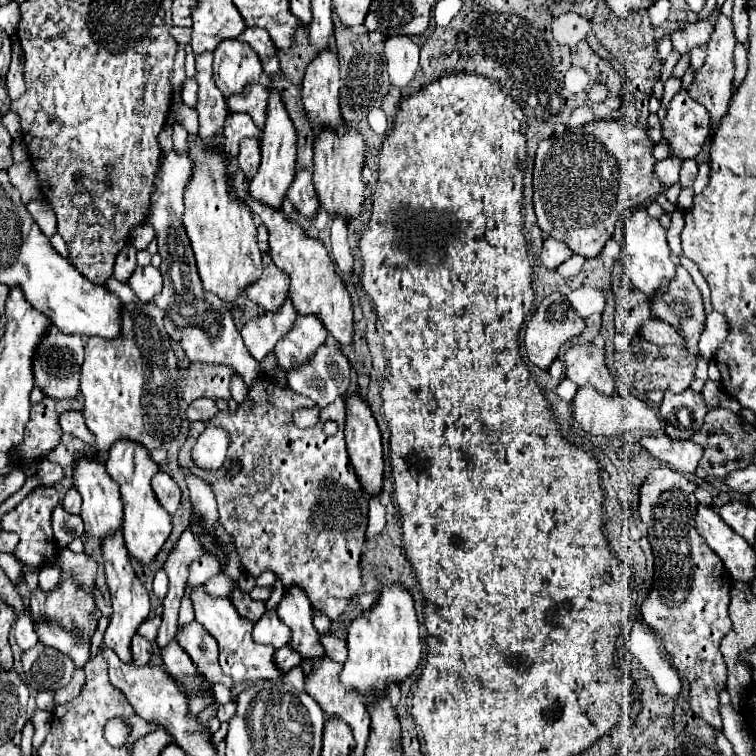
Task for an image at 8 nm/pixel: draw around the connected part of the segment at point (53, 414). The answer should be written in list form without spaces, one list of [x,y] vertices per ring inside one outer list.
[[[44,398],[38,404],[32,404],[30,408],[30,422],[26,426],[26,434],[20,446],[12,450],[12,460],[16,466],[32,464],[36,460],[46,458],[60,442],[62,430],[58,426],[58,416],[62,412],[82,412],[80,398],[70,400],[56,400],[56,398]]]

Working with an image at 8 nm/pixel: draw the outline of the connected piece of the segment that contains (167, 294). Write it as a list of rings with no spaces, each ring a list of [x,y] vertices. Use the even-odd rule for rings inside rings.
[[[164,152],[164,160],[160,162],[160,170],[154,180],[154,194],[150,204],[150,216],[146,218],[154,230],[158,240],[158,254],[162,256],[160,272],[164,276],[164,290],[154,298],[154,304],[166,312],[164,326],[172,340],[180,342],[186,356],[196,362],[214,362],[232,366],[242,378],[246,388],[252,388],[256,380],[262,376],[260,364],[248,354],[240,332],[232,322],[232,314],[214,294],[206,294],[202,288],[202,280],[196,270],[194,252],[190,248],[190,240],[184,232],[182,214],[184,214],[184,188],[190,182],[194,162],[188,152]]]

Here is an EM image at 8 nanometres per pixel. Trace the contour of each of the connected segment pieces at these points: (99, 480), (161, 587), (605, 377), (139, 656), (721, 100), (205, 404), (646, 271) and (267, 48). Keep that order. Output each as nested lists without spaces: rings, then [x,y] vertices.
[[[86,460],[74,464],[74,488],[82,496],[82,520],[84,530],[92,538],[106,538],[122,528],[122,502],[118,496],[118,484],[114,484],[106,472],[104,460]]]
[[[158,570],[156,572],[156,578],[154,578],[154,596],[158,600],[164,600],[166,598],[166,592],[168,592],[168,576],[164,570]]]
[[[594,344],[572,346],[564,354],[564,372],[576,386],[594,386],[604,396],[614,392],[614,378],[604,362],[604,348]]]
[[[136,634],[132,640],[132,654],[134,654],[134,664],[146,666],[152,658],[152,644],[146,638]]]
[[[720,16],[718,18],[718,24],[712,32],[712,38],[708,40],[708,52],[706,52],[706,60],[702,64],[702,68],[694,74],[694,82],[690,84],[688,88],[688,94],[692,100],[696,100],[698,104],[702,104],[708,114],[710,114],[710,120],[712,122],[718,122],[726,110],[728,110],[728,104],[730,104],[730,98],[732,98],[732,78],[734,78],[734,64],[732,64],[732,52],[734,52],[734,32],[732,32],[732,22],[730,18],[726,16]]]
[[[196,400],[194,404],[190,404],[188,408],[188,420],[190,422],[196,422],[196,420],[202,420],[202,422],[208,422],[212,416],[216,416],[220,412],[220,408],[216,406],[214,400]]]
[[[636,210],[624,224],[624,254],[622,254],[622,264],[624,264],[624,272],[630,276],[632,284],[642,290],[648,298],[654,296],[654,292],[658,292],[658,288],[662,288],[662,284],[666,284],[666,280],[672,280],[674,276],[674,262],[670,260],[670,246],[666,242],[666,230],[660,226],[660,222],[656,218],[650,218],[646,210]]]
[[[246,28],[240,36],[238,36],[240,42],[246,42],[252,46],[252,50],[258,54],[260,62],[262,62],[262,68],[266,74],[274,74],[280,70],[280,62],[278,62],[278,56],[276,56],[276,48],[270,40],[270,36],[266,36],[266,30],[262,28]]]

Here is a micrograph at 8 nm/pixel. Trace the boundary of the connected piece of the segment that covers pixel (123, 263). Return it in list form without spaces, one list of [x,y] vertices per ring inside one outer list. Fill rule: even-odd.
[[[126,244],[126,248],[122,248],[122,252],[116,258],[114,264],[114,278],[120,282],[128,282],[128,278],[132,276],[134,268],[136,268],[136,248],[132,244]]]

